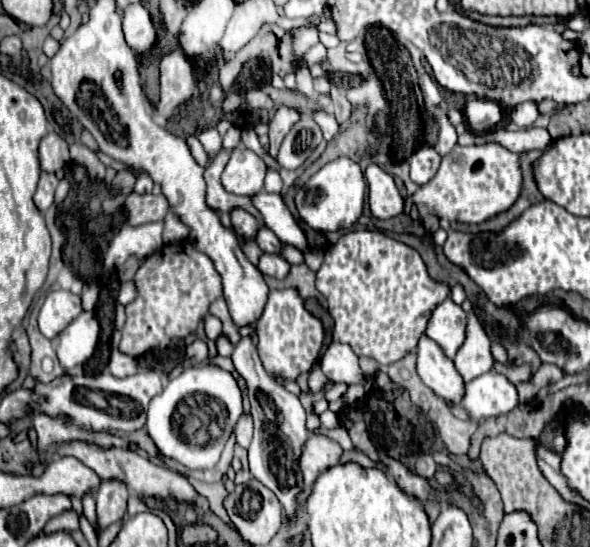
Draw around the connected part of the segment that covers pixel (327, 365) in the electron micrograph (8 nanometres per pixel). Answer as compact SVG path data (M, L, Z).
M332 342L324 356L320 358L320 366L324 374L334 382L334 384L360 384L364 380L364 372L358 364L358 356L350 346Z

